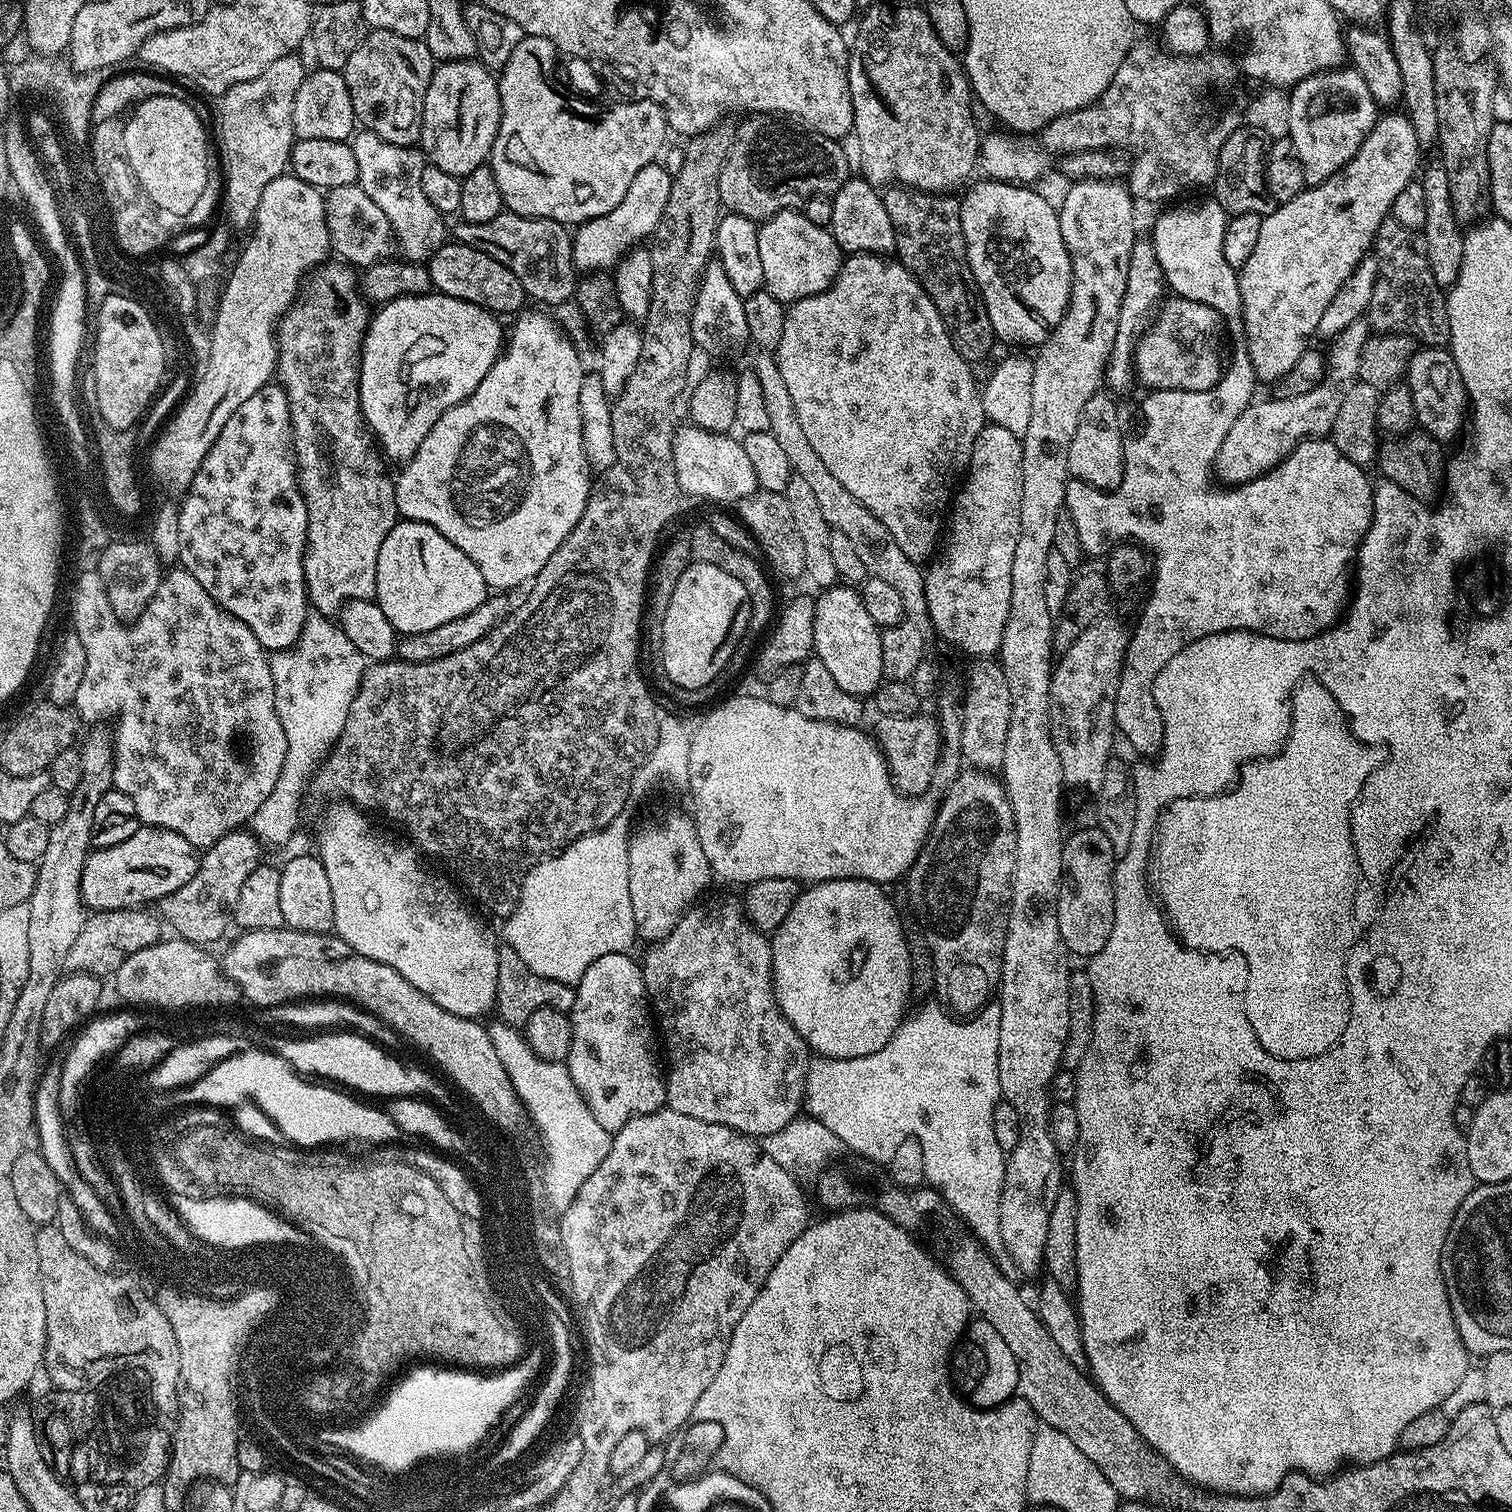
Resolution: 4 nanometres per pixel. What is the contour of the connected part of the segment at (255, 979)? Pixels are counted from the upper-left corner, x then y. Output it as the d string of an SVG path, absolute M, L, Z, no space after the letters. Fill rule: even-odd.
M287 926L270 930L254 928L241 931L239 934L241 936L222 954L222 960L226 964L226 974L232 975L234 982L239 982L242 991L256 1003L257 1009L269 1010L279 1004L307 1001L309 998L335 998L352 1005L359 1005L371 1015L377 1016L392 1032L408 1032L410 1039L415 1040L419 1051L425 1057L428 1055L453 1080L453 1085L470 1089L472 1096L487 1101L506 1119L516 1116L522 1105L494 1050L488 1029L479 1019L467 1020L458 1014L450 1014L450 1010L442 1010L442 1006L426 998L426 994L422 994L418 986L410 986L410 982L406 982L406 978L402 978L398 970L382 962L374 962L374 958L358 954L358 950L351 948L346 941L335 934L299 932Z

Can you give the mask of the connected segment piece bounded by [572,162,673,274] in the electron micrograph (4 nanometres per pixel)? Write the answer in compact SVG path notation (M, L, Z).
M660 162L642 166L634 182L630 182L630 190L626 190L626 198L610 210L610 214L602 214L602 218L581 224L575 229L572 238L572 262L581 273L593 270L612 270L616 265L637 247L647 241L655 232L662 214L666 210L666 198L670 198L673 173L667 172Z

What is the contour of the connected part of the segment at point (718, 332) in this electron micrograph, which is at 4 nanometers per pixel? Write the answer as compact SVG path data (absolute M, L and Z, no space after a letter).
M719 262L709 263L700 276L696 298L692 301L691 330L693 345L701 348L711 358L740 356L744 347L749 347L744 297L738 294L738 290L734 290L734 286L730 286L726 270L722 270Z

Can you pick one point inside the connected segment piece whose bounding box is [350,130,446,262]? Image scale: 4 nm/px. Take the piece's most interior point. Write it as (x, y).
(392, 175)

